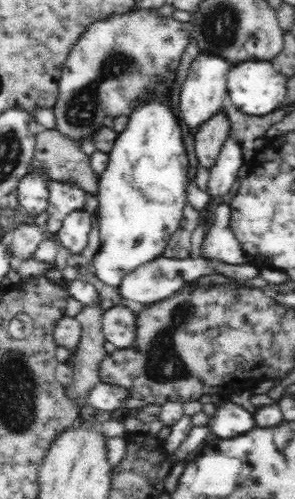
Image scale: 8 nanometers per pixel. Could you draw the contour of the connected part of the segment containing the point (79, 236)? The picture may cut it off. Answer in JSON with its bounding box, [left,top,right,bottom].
[57,210,92,254]

